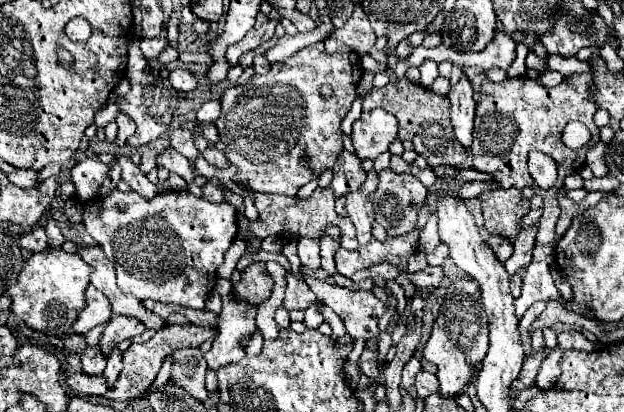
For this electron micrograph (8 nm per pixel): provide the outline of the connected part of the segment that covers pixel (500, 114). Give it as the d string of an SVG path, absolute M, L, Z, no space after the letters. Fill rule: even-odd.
M589 72L573 74L555 88L543 88L539 80L531 78L505 78L503 82L485 80L479 88L479 100L475 108L475 128L473 128L473 148L471 148L473 168L479 172L493 174L503 188L531 186L535 194L543 196L543 200L549 196L555 198L555 192L563 188L563 178L567 174L579 172L585 166L587 150L599 142L599 128L593 124L593 114L597 106L589 100L589 84L591 84ZM571 120L583 122L591 132L589 144L585 144L577 152L567 148L561 140L563 128ZM531 150L549 154L557 162L559 176L549 190L539 188L527 170L527 154Z

